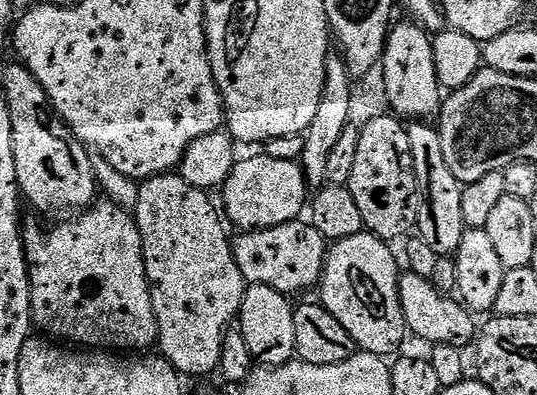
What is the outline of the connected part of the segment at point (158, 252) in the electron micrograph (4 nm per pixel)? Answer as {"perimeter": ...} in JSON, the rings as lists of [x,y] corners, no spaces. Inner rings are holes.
{"perimeter":[[[180,174],[150,176],[143,181],[139,185],[134,215],[142,234],[144,265],[148,284],[152,287],[152,305],[160,331],[159,351],[176,367],[177,373],[185,377],[208,376],[219,369],[224,331],[240,315],[246,281],[242,270],[238,270],[238,262],[232,253],[232,240],[224,233],[226,224],[217,205],[216,208],[212,205],[211,198],[202,189],[176,175]]]}

